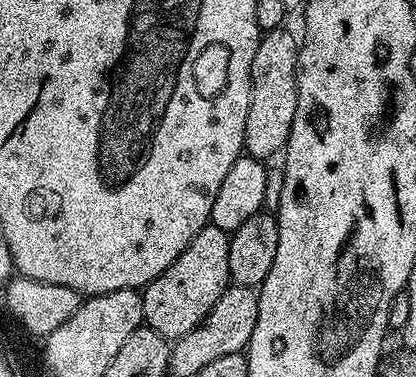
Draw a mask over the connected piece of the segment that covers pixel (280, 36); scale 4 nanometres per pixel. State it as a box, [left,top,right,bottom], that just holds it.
[244,28,299,160]

